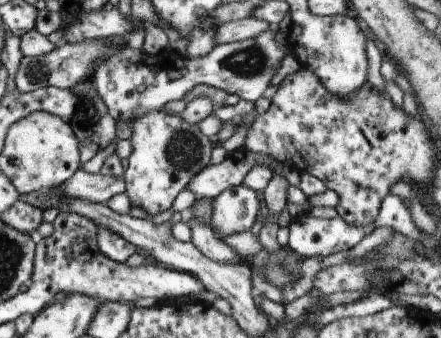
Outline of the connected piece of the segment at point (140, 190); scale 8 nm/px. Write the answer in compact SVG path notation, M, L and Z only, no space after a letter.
M164 109L136 117L128 123L128 126L132 128L132 139L129 140L132 152L128 157L130 163L122 176L125 182L125 195L129 198L131 207L142 207L151 219L156 214L172 208L177 196L188 190L190 181L209 165L211 152L217 142L205 137L198 124L190 125L181 116L166 113Z

